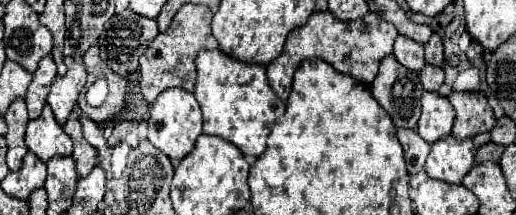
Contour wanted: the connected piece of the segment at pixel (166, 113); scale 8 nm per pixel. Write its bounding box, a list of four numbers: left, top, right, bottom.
[147,88,203,162]

